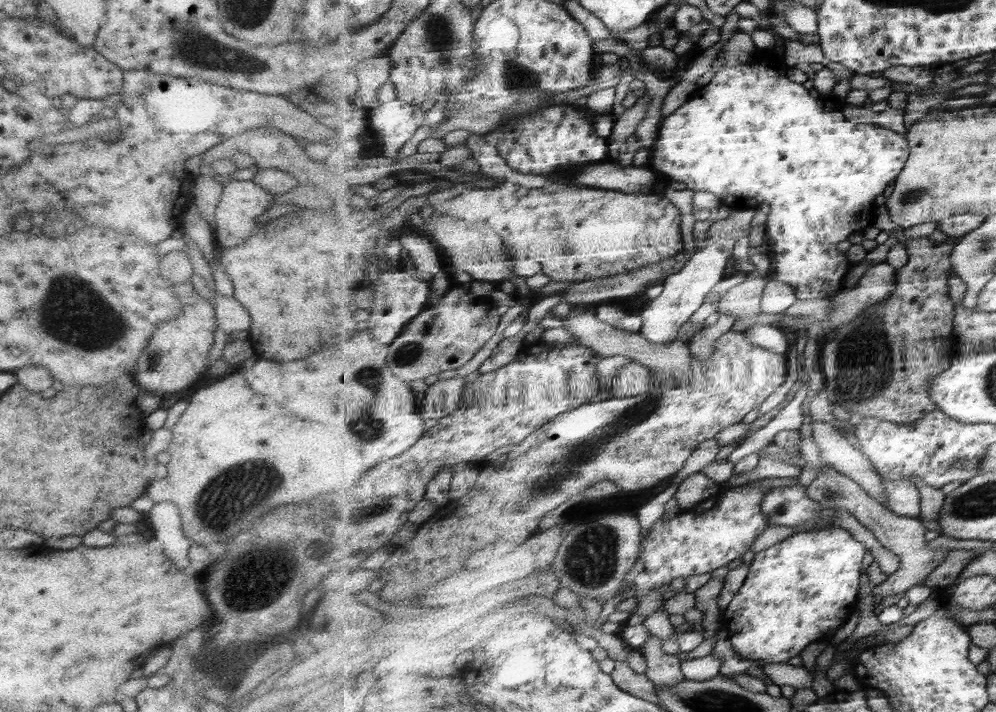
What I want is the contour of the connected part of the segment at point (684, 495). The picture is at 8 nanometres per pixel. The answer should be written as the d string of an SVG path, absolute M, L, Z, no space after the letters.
M699 472L684 479L675 495L679 500L680 511L687 512L722 490L721 485L713 482L704 473Z

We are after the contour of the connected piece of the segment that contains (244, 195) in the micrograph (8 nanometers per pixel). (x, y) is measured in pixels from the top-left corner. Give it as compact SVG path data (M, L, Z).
M232 180L222 184L221 196L214 210L212 223L214 240L224 248L240 246L264 226L257 217L272 206L271 202L273 202L273 195L250 180Z

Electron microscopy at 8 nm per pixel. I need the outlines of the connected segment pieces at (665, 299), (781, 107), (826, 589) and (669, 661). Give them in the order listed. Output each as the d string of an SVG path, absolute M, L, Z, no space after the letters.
M731 240L725 243L713 242L700 248L680 272L666 279L662 293L649 300L649 304L639 314L643 322L639 332L643 337L647 337L655 344L670 343L676 340L679 328L703 306L707 295L713 291L713 288L724 280L723 276L729 266L729 258L733 256L734 242Z
M780 62L779 66L753 66L753 64L739 64L733 68L723 68L707 83L699 86L691 100L685 102L679 110L675 110L659 124L657 140L649 151L648 165L657 170L667 181L682 182L686 188L694 192L712 192L716 195L722 205L736 209L757 209L760 204L766 203L773 209L767 219L768 237L773 242L773 250L767 254L770 261L769 277L775 277L777 281L789 284L795 289L797 299L811 300L812 298L827 298L837 296L844 291L845 279L850 272L852 263L847 259L845 252L837 250L839 242L847 241L849 235L859 230L872 226L875 200L880 194L885 194L885 188L891 180L896 182L901 171L905 169L911 156L911 144L908 136L902 137L897 132L875 124L853 123L843 116L842 107L845 103L830 98L813 98L811 91L804 88L801 83L791 82L785 74L787 65Z
M837 525L817 532L796 532L787 540L755 554L743 584L721 615L735 652L743 659L756 661L764 669L766 664L786 663L793 656L799 656L811 642L828 640L857 606L865 552L867 548L855 540L853 534Z
M653 634L638 647L647 663L646 676L659 687L677 687L680 682L685 682L685 674L681 669L683 660L675 654L666 654L662 648L661 638Z

